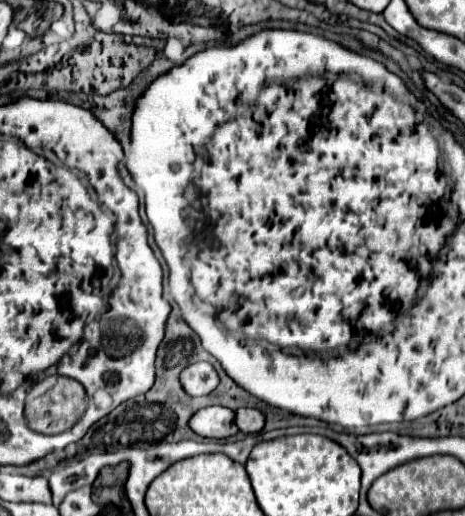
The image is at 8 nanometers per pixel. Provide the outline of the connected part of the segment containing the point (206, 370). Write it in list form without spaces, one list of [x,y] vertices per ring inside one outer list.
[[[193,363],[181,371],[181,387],[187,395],[207,395],[219,385],[219,377],[209,363]]]

